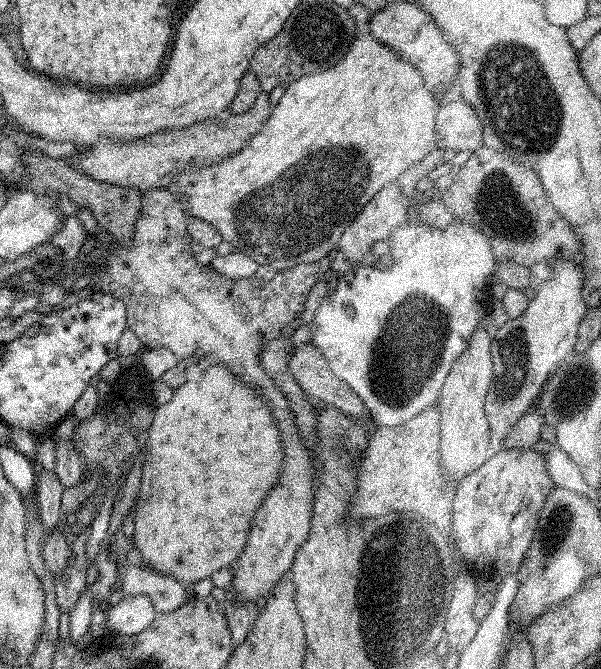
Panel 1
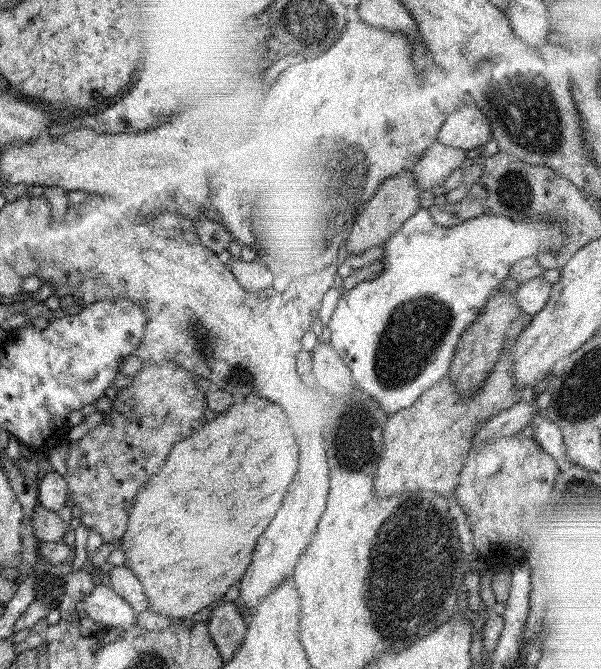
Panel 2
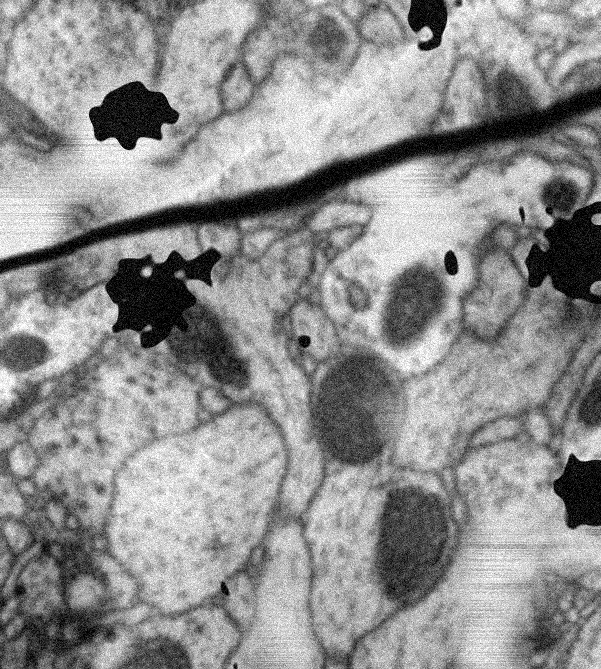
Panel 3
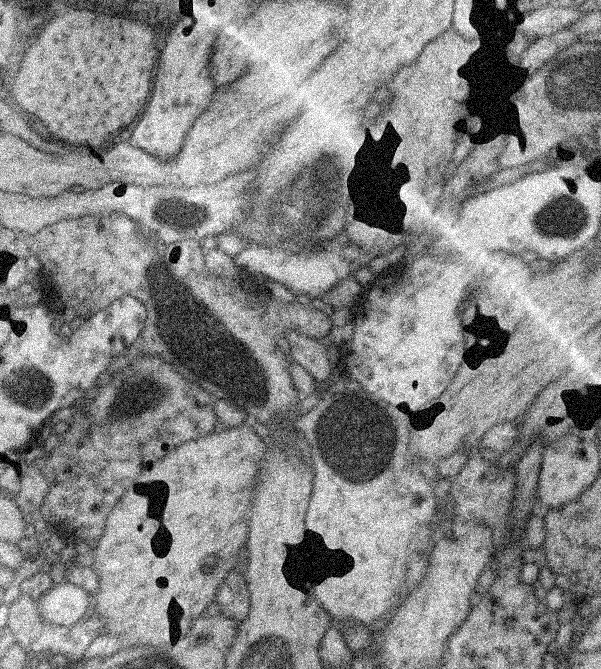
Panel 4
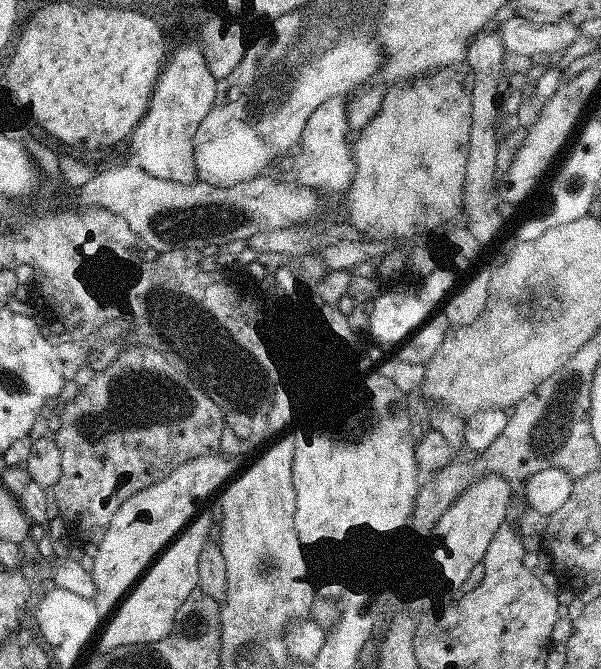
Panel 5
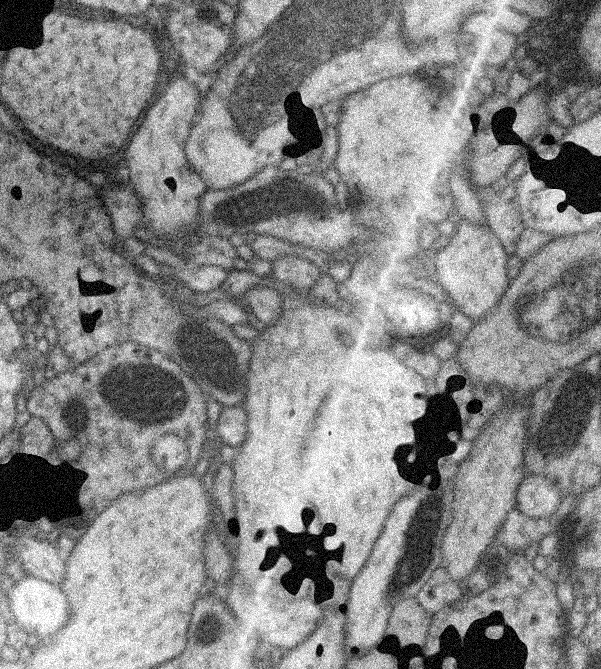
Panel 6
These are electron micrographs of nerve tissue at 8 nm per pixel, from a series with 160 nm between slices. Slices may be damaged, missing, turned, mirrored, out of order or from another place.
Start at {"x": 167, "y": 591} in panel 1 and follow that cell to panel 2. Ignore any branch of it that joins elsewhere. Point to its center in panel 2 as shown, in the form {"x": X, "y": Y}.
{"x": 125, "y": 585}

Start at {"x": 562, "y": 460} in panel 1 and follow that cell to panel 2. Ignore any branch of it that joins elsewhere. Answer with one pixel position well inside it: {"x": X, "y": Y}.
{"x": 548, "y": 434}

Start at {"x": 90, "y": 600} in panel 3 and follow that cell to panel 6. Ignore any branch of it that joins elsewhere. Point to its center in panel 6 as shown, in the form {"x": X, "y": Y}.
{"x": 41, "y": 608}

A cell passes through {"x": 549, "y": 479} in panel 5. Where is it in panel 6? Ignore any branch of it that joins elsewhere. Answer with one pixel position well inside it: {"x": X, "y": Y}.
{"x": 536, "y": 497}

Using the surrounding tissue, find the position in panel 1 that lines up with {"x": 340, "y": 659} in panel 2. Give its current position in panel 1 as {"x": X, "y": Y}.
{"x": 337, "y": 658}

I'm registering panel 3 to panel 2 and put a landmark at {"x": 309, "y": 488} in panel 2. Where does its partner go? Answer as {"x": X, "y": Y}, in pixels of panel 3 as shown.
{"x": 310, "y": 475}

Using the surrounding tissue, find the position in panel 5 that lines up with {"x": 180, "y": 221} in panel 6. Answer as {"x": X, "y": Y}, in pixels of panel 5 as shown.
{"x": 191, "y": 221}

